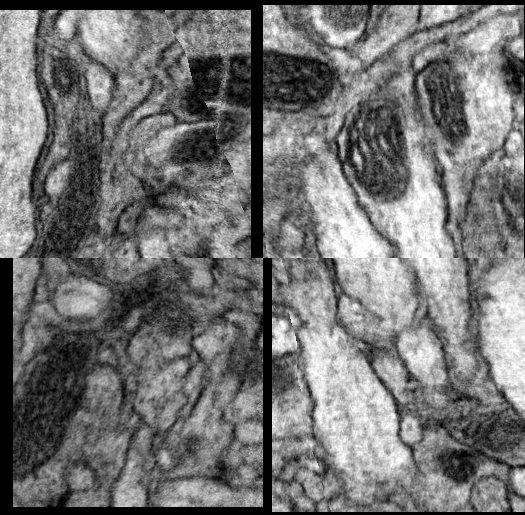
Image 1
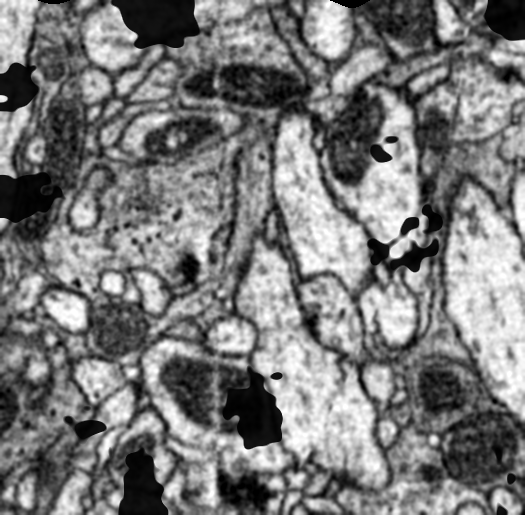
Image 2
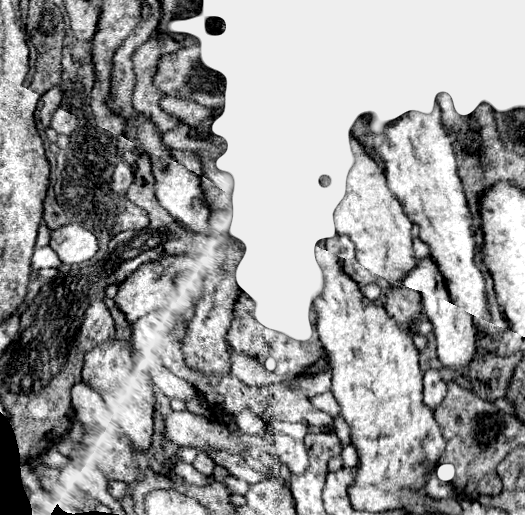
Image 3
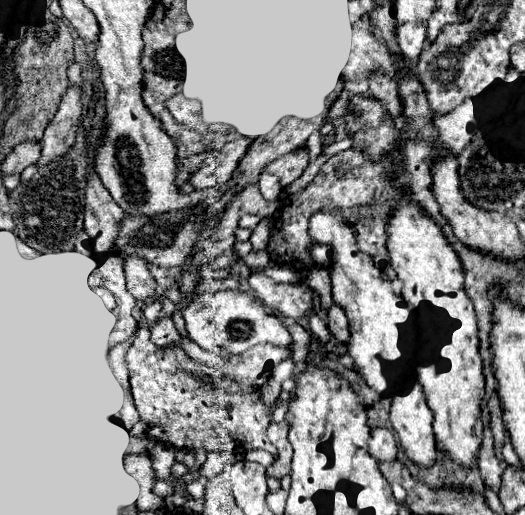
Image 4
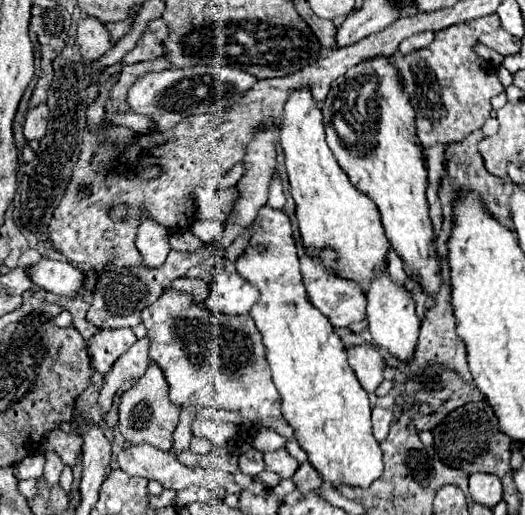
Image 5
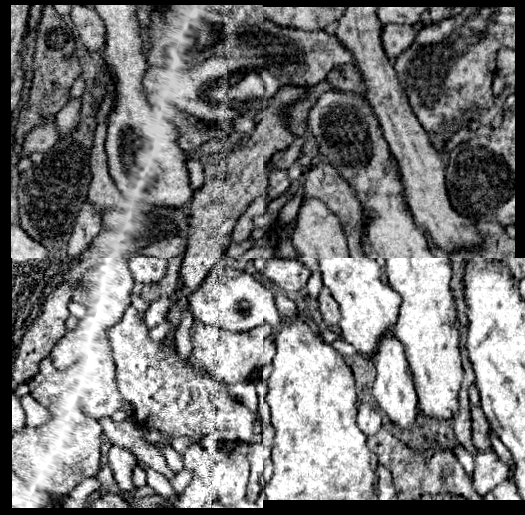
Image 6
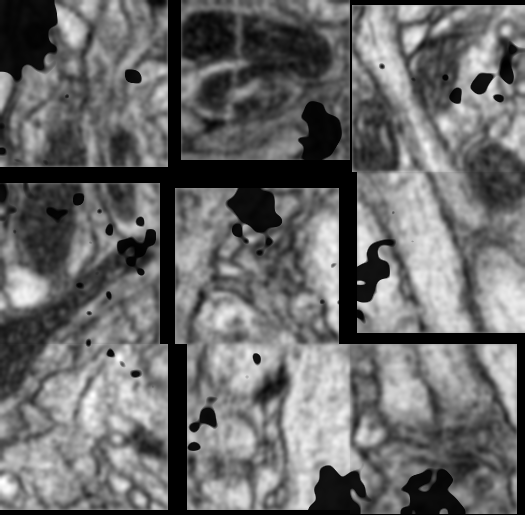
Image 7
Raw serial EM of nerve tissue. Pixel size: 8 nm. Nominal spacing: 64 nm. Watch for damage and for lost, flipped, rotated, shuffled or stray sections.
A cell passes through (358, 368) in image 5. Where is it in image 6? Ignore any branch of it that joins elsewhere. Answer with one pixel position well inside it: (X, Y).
(329, 311)

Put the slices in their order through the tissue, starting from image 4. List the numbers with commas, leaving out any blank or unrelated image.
4, 6, 7, 3, 1, 5, 2

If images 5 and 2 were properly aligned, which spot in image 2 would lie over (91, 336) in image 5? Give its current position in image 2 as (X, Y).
(84, 370)

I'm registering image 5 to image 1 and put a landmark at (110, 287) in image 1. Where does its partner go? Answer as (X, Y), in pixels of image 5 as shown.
(70, 264)

